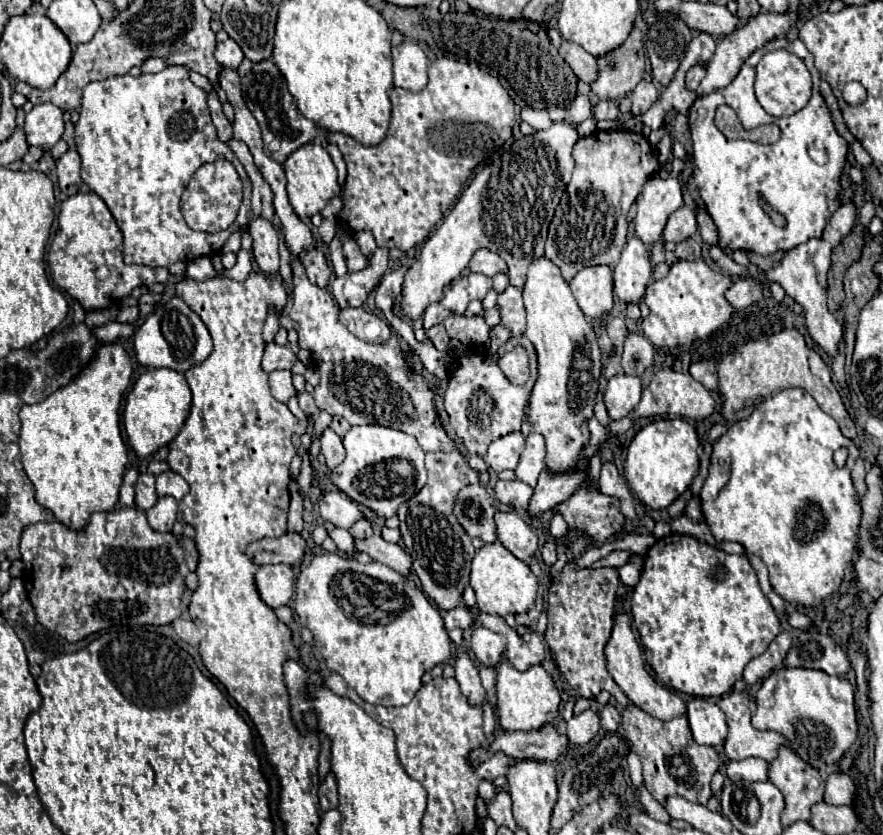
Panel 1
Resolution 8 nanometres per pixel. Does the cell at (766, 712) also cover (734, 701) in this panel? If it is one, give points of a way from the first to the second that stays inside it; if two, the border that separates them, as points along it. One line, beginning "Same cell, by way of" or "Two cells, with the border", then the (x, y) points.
Two cells, with the border (754, 695), (756, 710), (751, 718), (753, 726), (757, 730), (778, 732), (787, 739), (788, 745)

